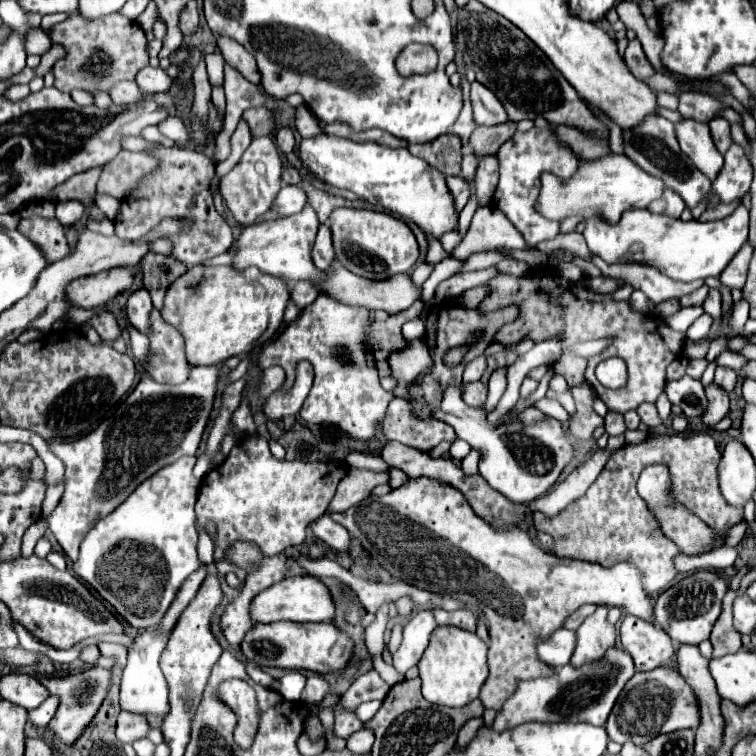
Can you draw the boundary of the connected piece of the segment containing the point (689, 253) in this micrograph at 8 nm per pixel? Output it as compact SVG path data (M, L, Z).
M744 204L724 220L714 222L682 222L678 218L652 214L650 210L626 210L616 224L600 220L600 216L592 216L584 224L584 238L590 252L608 264L630 260L646 262L668 278L680 282L718 278L748 240L748 208Z

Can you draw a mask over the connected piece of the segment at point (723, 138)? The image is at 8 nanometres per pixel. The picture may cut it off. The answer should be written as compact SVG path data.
M714 118L714 120L710 120L710 132L712 132L712 140L714 140L714 144L716 144L716 148L718 148L718 152L720 154L724 154L728 148L730 148L730 144L732 144L732 140L728 140L728 120L724 120L724 118Z

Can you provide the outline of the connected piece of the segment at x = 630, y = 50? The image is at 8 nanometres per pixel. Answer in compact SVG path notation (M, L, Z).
M638 40L628 42L624 62L626 62L628 70L630 70L638 80L646 80L648 76L652 76L652 74L654 74L654 68L648 64L648 58L644 56L642 46L640 46L640 42L638 42Z

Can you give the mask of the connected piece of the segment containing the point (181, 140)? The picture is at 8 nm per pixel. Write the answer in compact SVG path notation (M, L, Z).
M176 116L174 118L166 118L166 120L162 120L158 124L158 128L172 142L176 142L180 146L186 146L188 144L188 128L186 128L186 124L180 118L176 118Z

